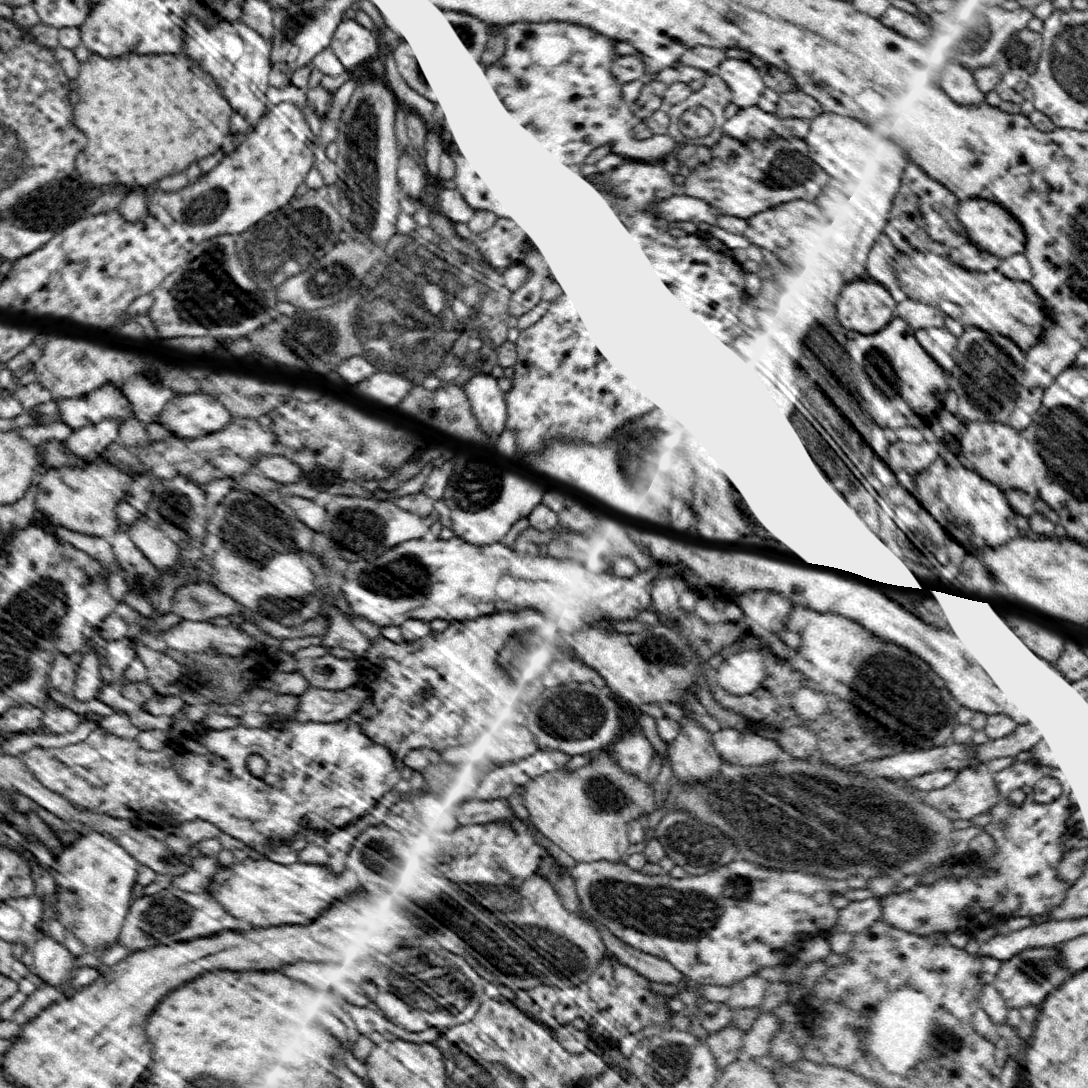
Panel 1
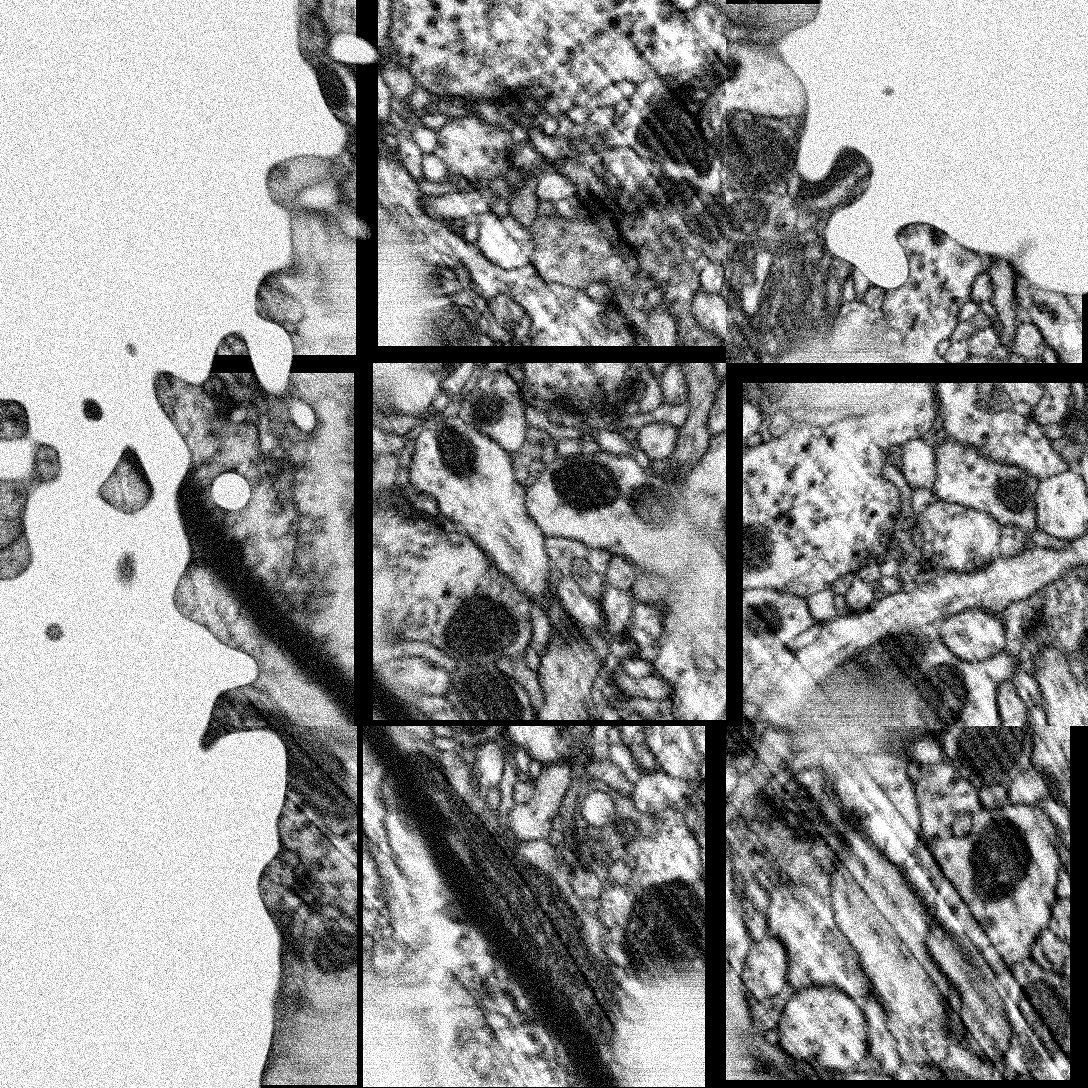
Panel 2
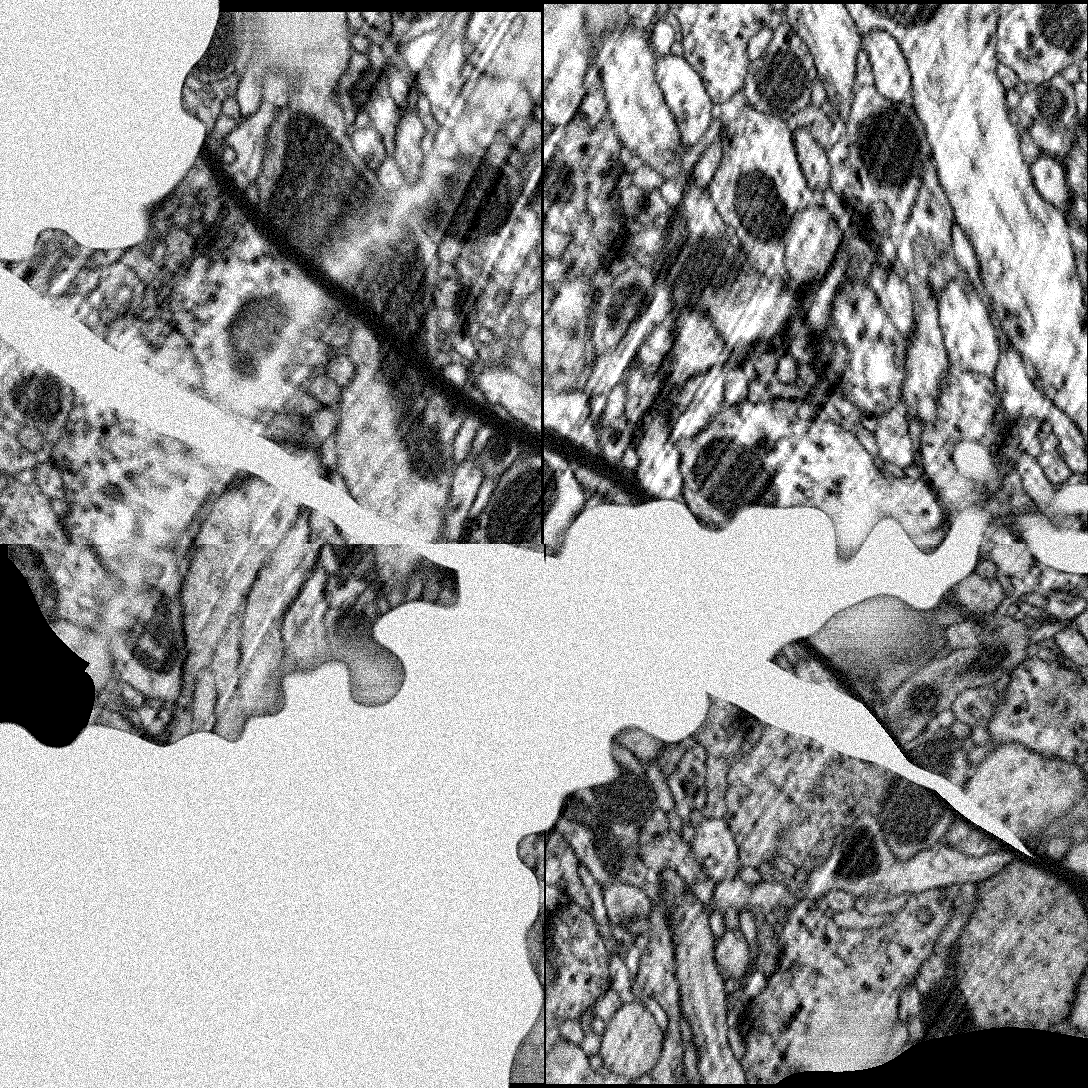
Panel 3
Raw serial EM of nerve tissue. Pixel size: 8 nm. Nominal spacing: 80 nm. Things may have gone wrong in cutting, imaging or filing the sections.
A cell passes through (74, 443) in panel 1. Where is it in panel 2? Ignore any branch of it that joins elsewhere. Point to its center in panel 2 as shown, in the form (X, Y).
(456, 206)

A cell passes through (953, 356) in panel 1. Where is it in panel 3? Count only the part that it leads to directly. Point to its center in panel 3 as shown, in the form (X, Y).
(814, 163)

